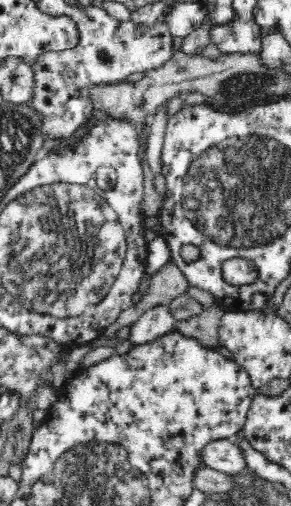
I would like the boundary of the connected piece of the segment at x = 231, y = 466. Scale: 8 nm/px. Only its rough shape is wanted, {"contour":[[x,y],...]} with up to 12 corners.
{"contour":[[239,438],[212,442],[206,466],[224,473],[249,467]]}

